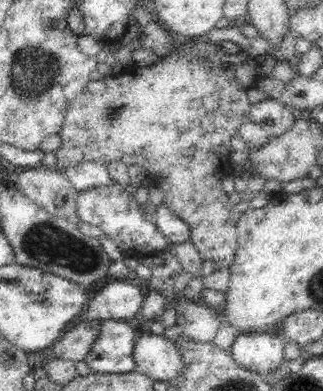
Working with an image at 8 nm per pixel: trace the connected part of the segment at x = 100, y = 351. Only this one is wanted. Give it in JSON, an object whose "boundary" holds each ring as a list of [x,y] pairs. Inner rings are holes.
{"boundary":[[[113,319],[101,321],[100,325],[100,335],[84,358],[85,364],[95,374],[125,374],[135,370],[135,328],[126,321]]]}

